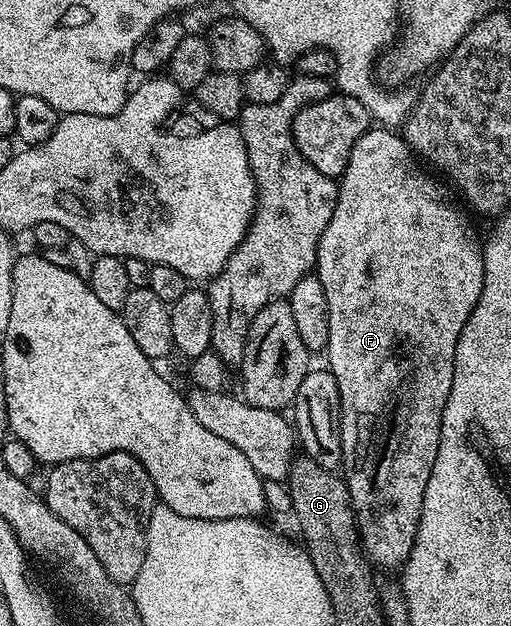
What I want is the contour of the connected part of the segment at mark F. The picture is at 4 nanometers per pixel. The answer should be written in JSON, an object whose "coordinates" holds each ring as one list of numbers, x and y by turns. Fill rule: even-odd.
{"coordinates":[[372,128,363,133,361,140,353,144,353,152,349,152,349,164,342,178,338,179,337,204,333,208,333,216,329,216,329,224,325,224,325,232,321,232,315,257,314,273,318,274,321,280,321,288,325,288,325,304,329,310,326,365,337,380,339,389,339,435,343,457,349,462,351,458,351,478,349,477,351,508,355,511,355,525,363,553,376,567,402,567,415,543,421,520,421,504,425,500,425,488,429,484,429,472,433,472,433,460,437,460,441,416,445,412,445,404,453,388,453,364,457,352,457,340,473,308,477,308,477,300,481,300,485,275,485,250,481,245,481,238,479,242,478,228,453,203,446,202,437,191,431,190,430,176,423,174,422,168,415,166,415,162,417,163,417,155,408,147,407,139,402,133,391,128]]}

